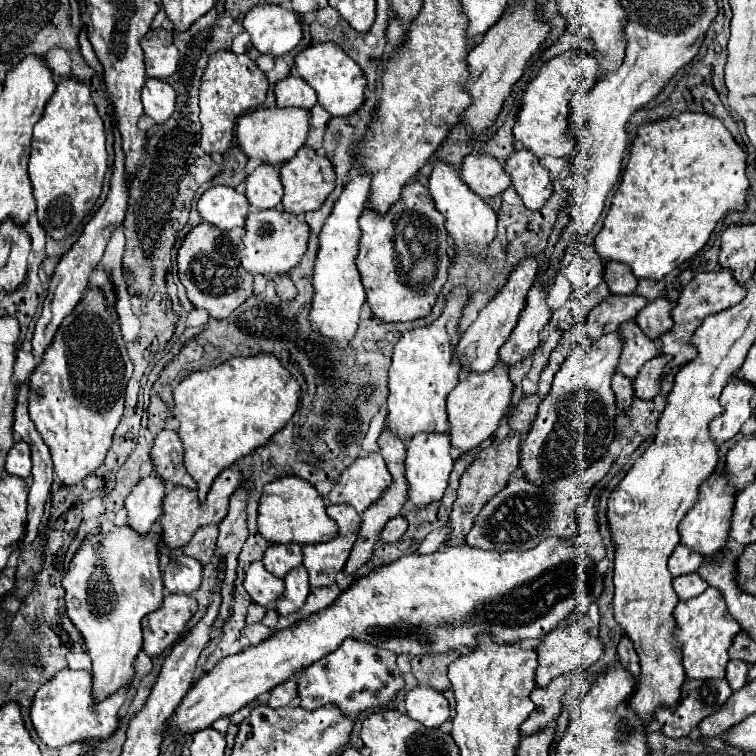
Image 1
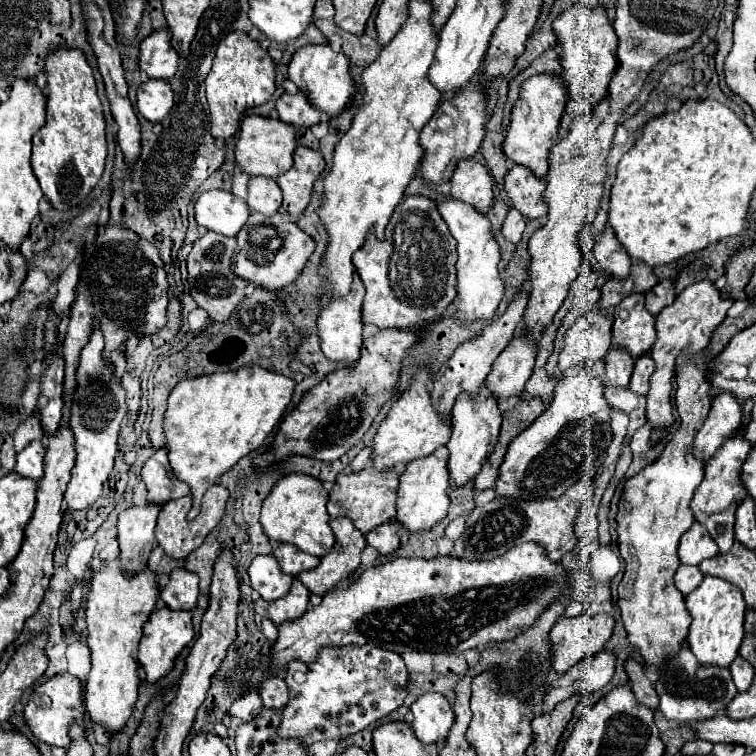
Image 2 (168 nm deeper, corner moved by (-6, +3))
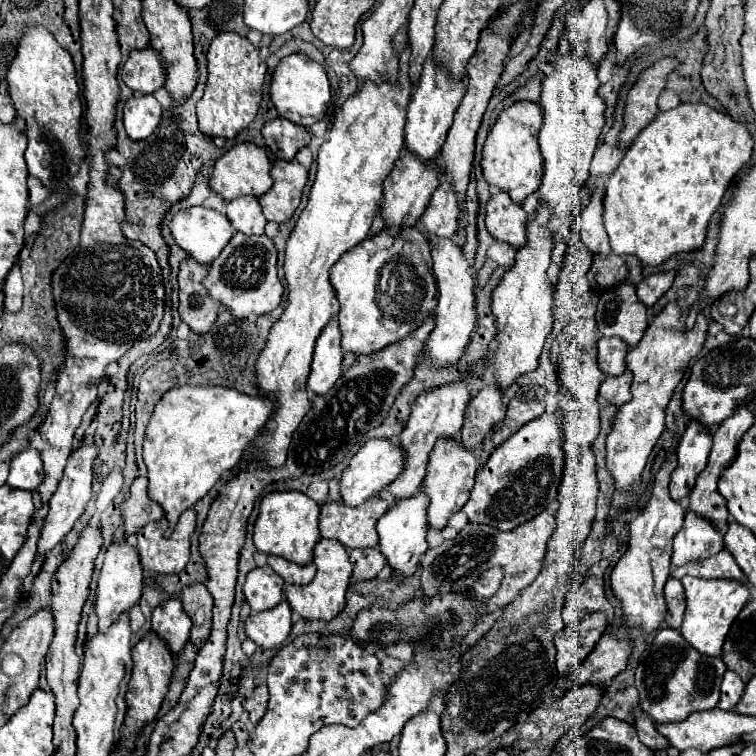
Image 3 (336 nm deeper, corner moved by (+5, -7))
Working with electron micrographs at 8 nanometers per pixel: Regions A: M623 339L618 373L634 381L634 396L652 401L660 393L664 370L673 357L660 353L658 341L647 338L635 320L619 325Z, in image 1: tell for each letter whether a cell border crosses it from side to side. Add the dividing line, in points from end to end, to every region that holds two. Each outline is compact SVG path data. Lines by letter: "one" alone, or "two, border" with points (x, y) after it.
A: two, border (660, 353), (649, 359), (638, 370), (634, 380)

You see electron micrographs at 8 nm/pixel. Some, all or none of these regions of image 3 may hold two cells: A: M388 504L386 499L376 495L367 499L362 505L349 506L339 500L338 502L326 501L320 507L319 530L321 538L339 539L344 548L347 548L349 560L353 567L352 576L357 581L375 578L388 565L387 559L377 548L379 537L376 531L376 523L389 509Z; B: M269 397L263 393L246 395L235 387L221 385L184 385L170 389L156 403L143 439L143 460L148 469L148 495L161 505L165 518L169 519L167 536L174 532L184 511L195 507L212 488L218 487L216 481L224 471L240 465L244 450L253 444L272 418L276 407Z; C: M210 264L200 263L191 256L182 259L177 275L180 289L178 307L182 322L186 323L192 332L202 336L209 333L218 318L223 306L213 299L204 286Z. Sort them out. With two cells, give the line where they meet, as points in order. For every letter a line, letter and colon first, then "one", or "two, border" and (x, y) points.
A: two, border (376, 546), (351, 548), (348, 551)
B: one
C: one

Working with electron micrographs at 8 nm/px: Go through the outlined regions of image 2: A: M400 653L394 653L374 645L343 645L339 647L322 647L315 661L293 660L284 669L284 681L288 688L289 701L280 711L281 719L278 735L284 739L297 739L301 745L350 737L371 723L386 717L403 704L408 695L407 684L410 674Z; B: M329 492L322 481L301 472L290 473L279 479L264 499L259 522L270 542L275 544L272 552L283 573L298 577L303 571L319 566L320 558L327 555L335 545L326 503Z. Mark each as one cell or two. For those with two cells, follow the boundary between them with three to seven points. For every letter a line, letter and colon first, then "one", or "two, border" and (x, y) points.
A: one
B: two, border (275, 545), (281, 542), (288, 542), (319, 558)

